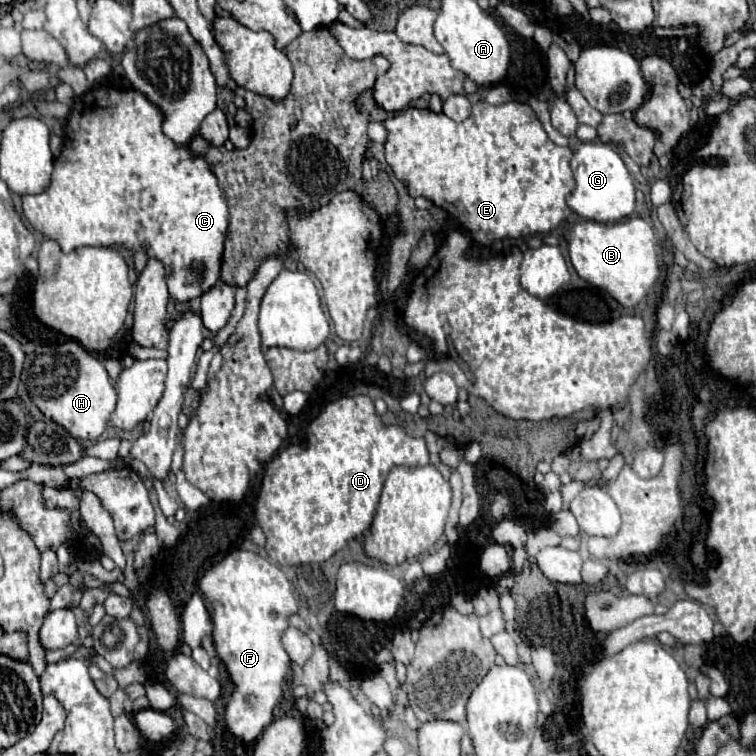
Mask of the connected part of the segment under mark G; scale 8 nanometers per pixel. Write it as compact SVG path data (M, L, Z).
M584 142L574 152L570 160L570 168L574 172L576 188L566 198L572 212L586 220L594 222L616 222L634 212L634 186L628 168L624 166L620 154L610 144L602 142Z

